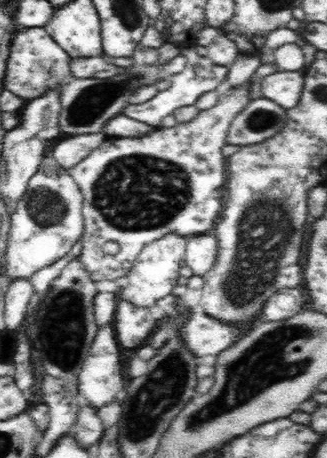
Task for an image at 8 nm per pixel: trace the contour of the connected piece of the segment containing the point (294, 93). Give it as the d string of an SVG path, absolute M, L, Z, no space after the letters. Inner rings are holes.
M277 71L267 75L260 82L262 96L273 100L283 108L292 109L299 104L305 73L299 71Z

